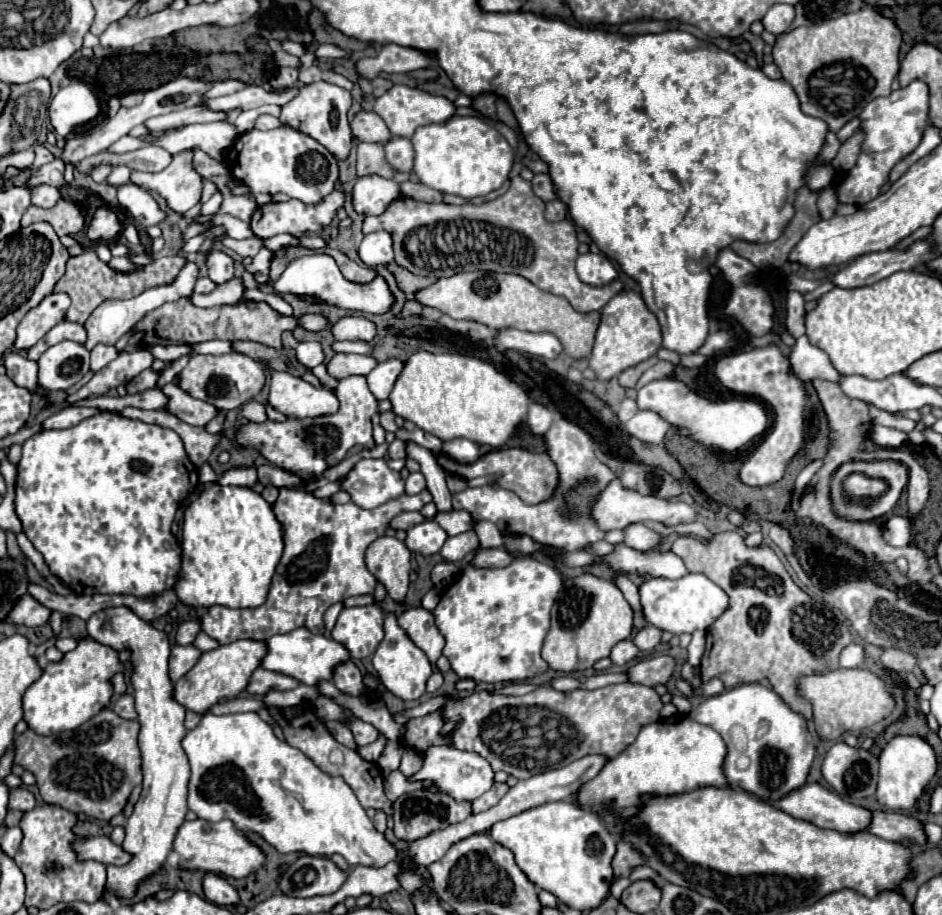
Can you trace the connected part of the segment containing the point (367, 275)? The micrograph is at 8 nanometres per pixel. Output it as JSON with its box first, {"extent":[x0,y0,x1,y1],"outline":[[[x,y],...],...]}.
{"extent":[323,248,377,284],"outline":[[[325,248],[323,252],[327,252],[329,256],[333,256],[333,258],[337,260],[337,264],[339,264],[343,276],[345,276],[347,280],[351,280],[351,282],[365,284],[365,282],[371,282],[371,280],[377,276],[373,268],[367,268],[367,266],[359,266],[359,264],[355,264],[353,260],[349,260],[349,258],[347,258],[343,252],[339,252],[339,250]]]}

